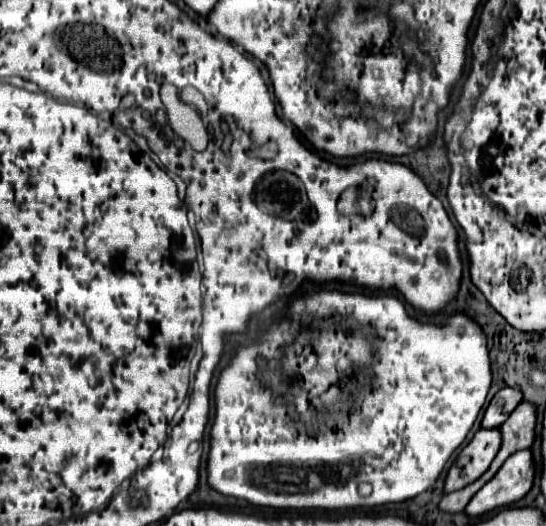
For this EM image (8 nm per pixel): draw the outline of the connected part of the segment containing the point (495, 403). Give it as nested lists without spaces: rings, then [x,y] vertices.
[[[512,387],[500,389],[492,397],[492,401],[484,413],[482,427],[486,427],[486,429],[500,427],[510,417],[510,413],[520,405],[520,401],[522,401],[522,393],[518,389],[512,389]]]

